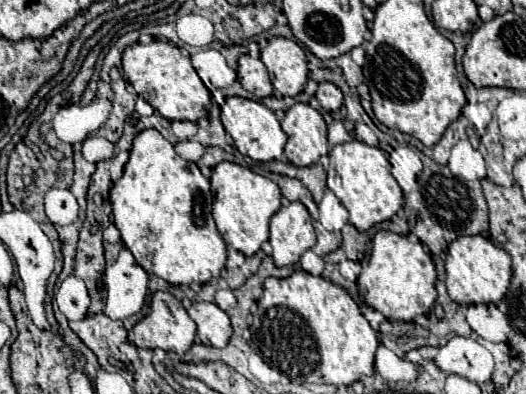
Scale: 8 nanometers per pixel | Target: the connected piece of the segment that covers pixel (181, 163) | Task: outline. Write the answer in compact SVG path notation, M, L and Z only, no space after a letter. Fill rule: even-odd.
M142 130L136 134L130 158L124 166L124 174L114 182L110 190L110 204L114 210L114 224L120 230L124 246L134 254L136 262L158 278L176 284L206 284L220 276L220 270L226 264L226 244L212 220L212 190L210 182L202 176L194 162L180 158L174 152L174 146L164 140L164 136L154 130Z

